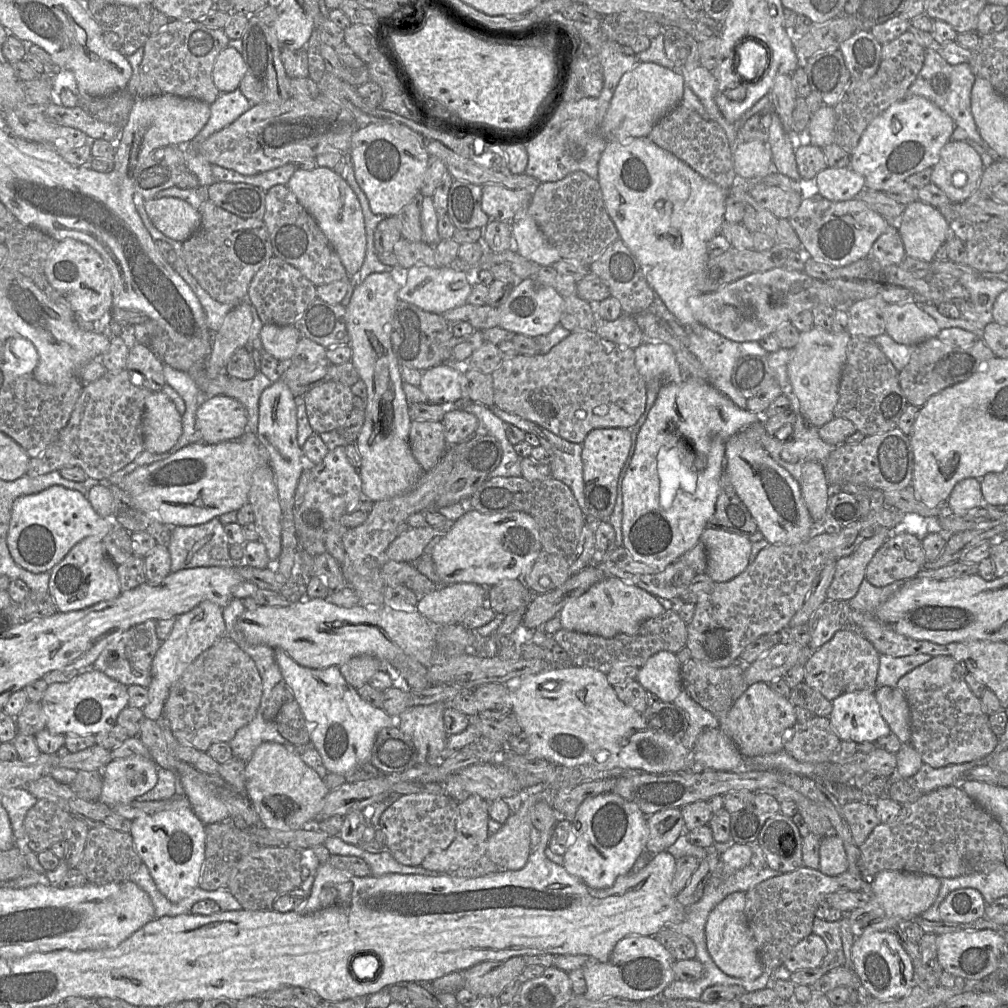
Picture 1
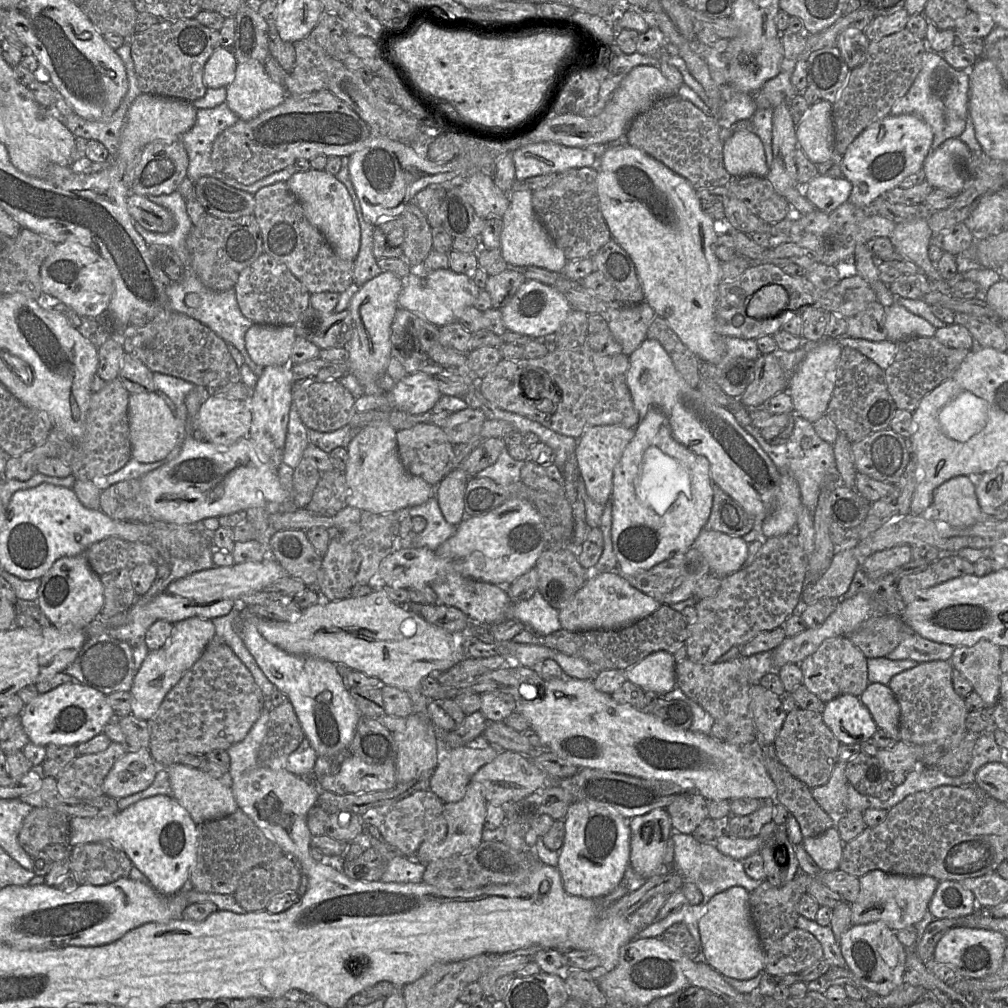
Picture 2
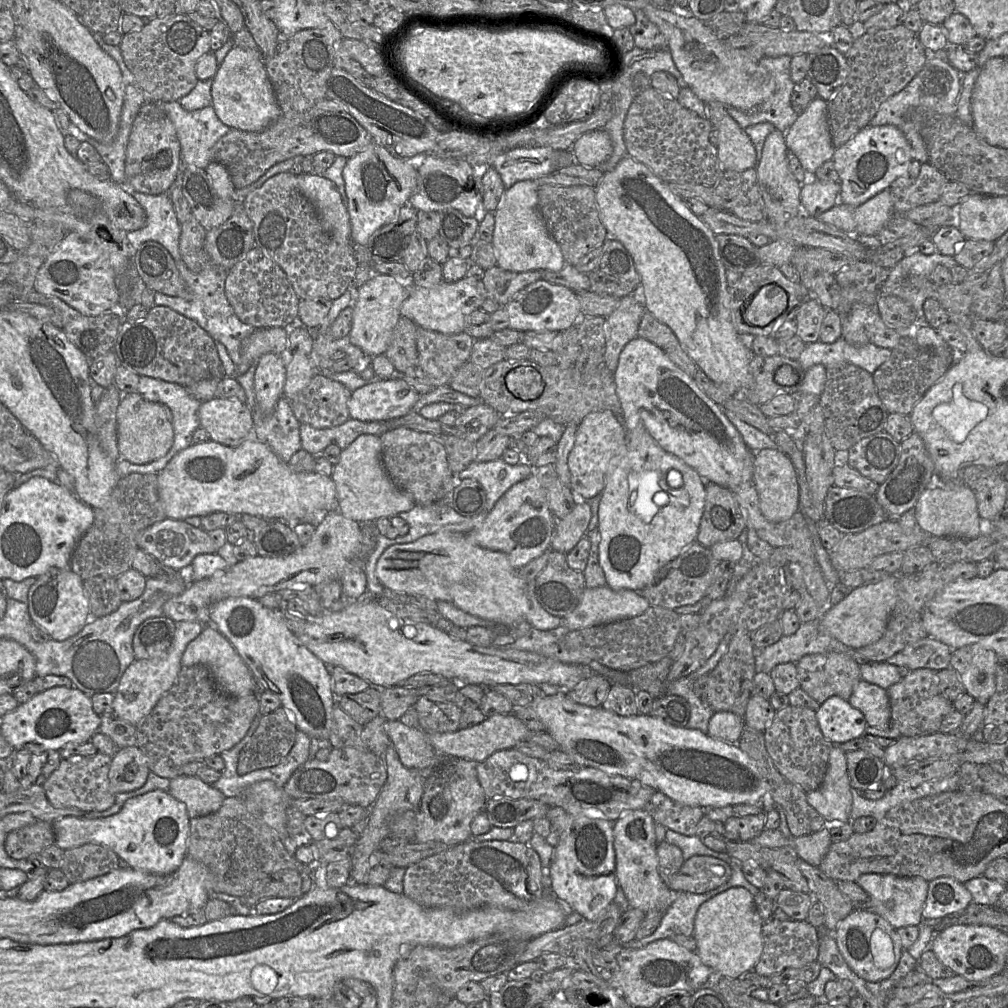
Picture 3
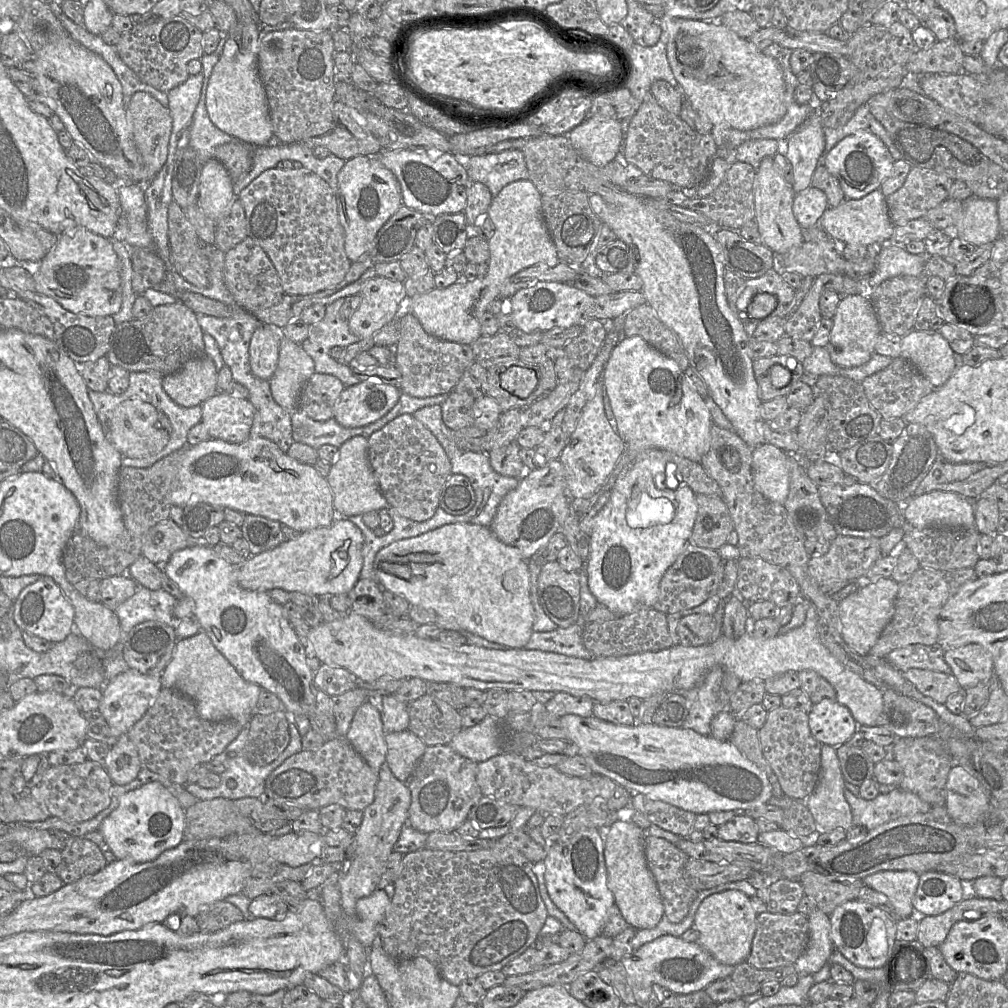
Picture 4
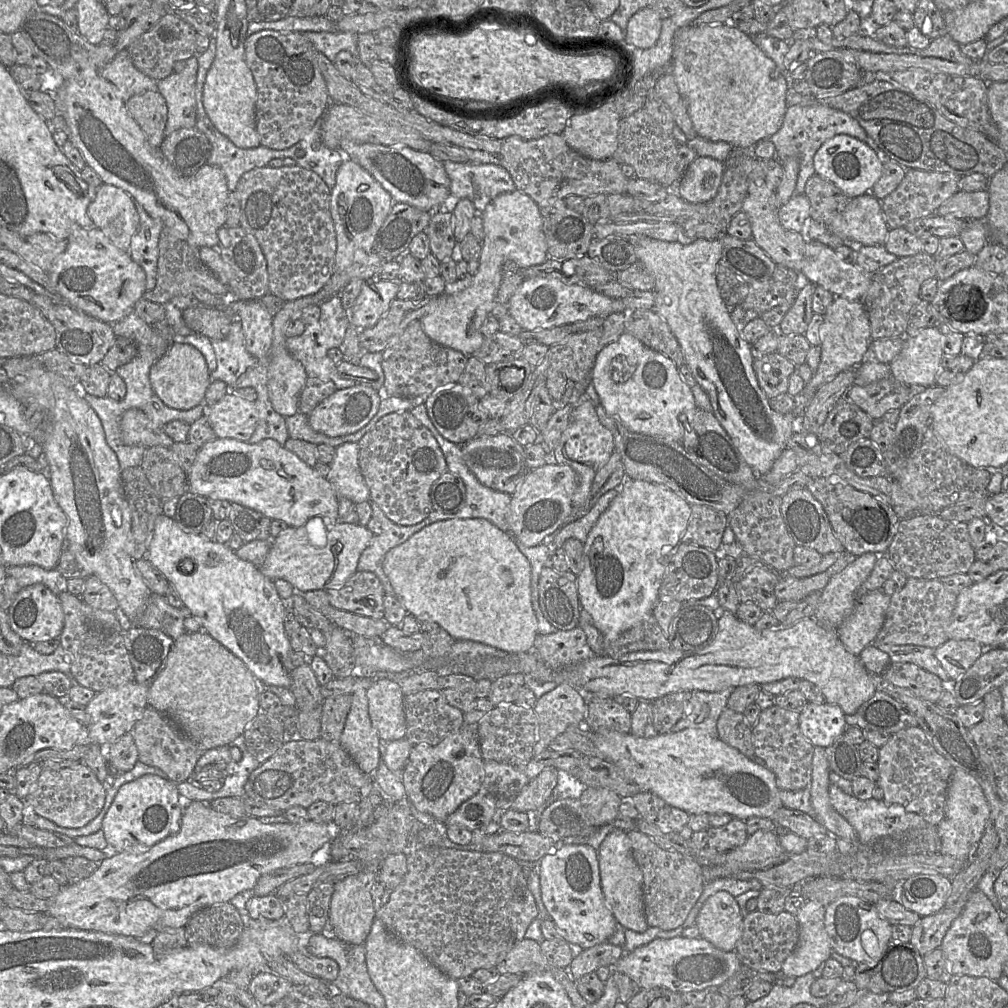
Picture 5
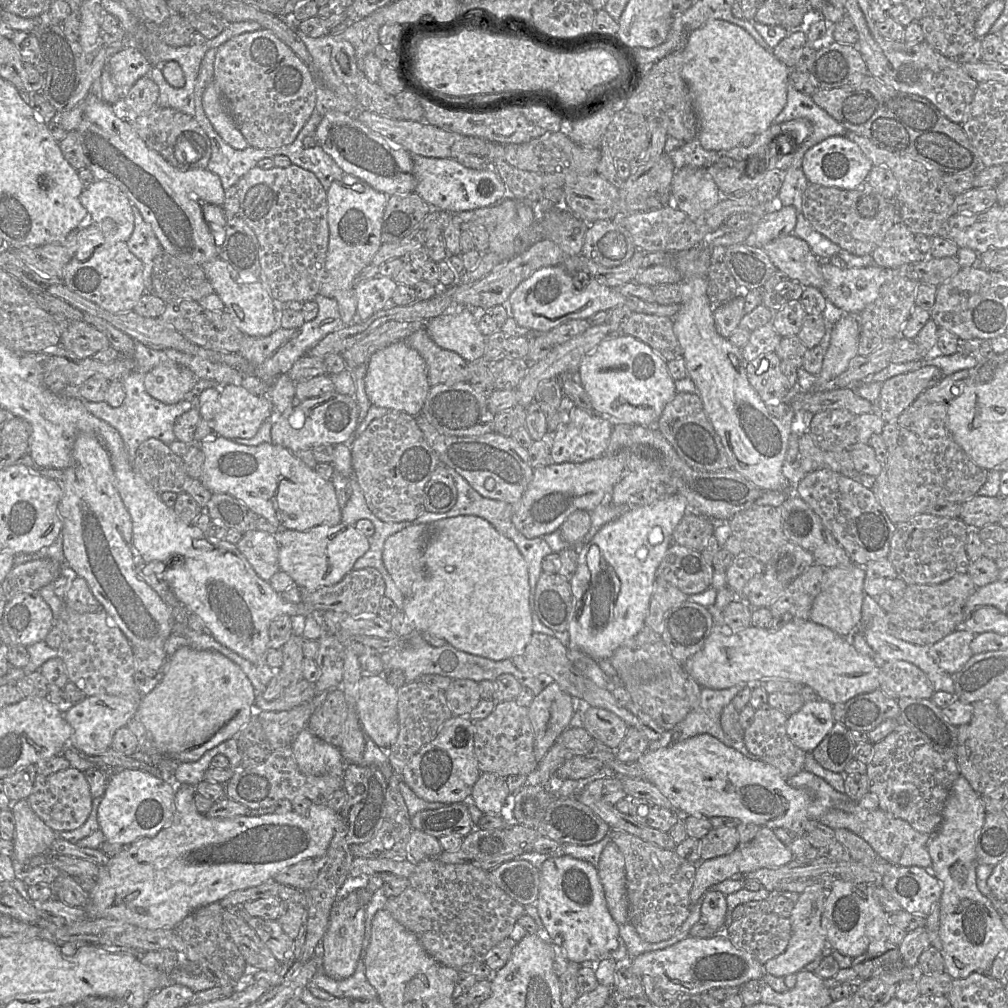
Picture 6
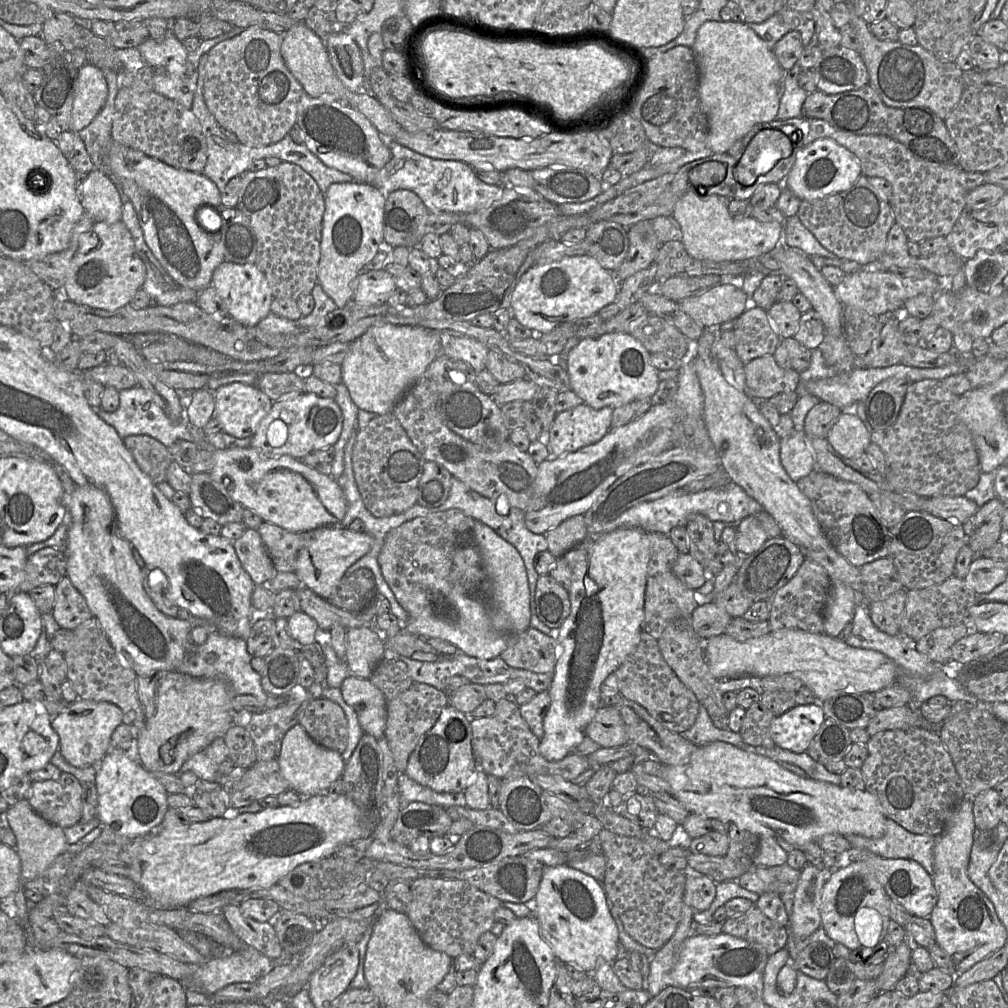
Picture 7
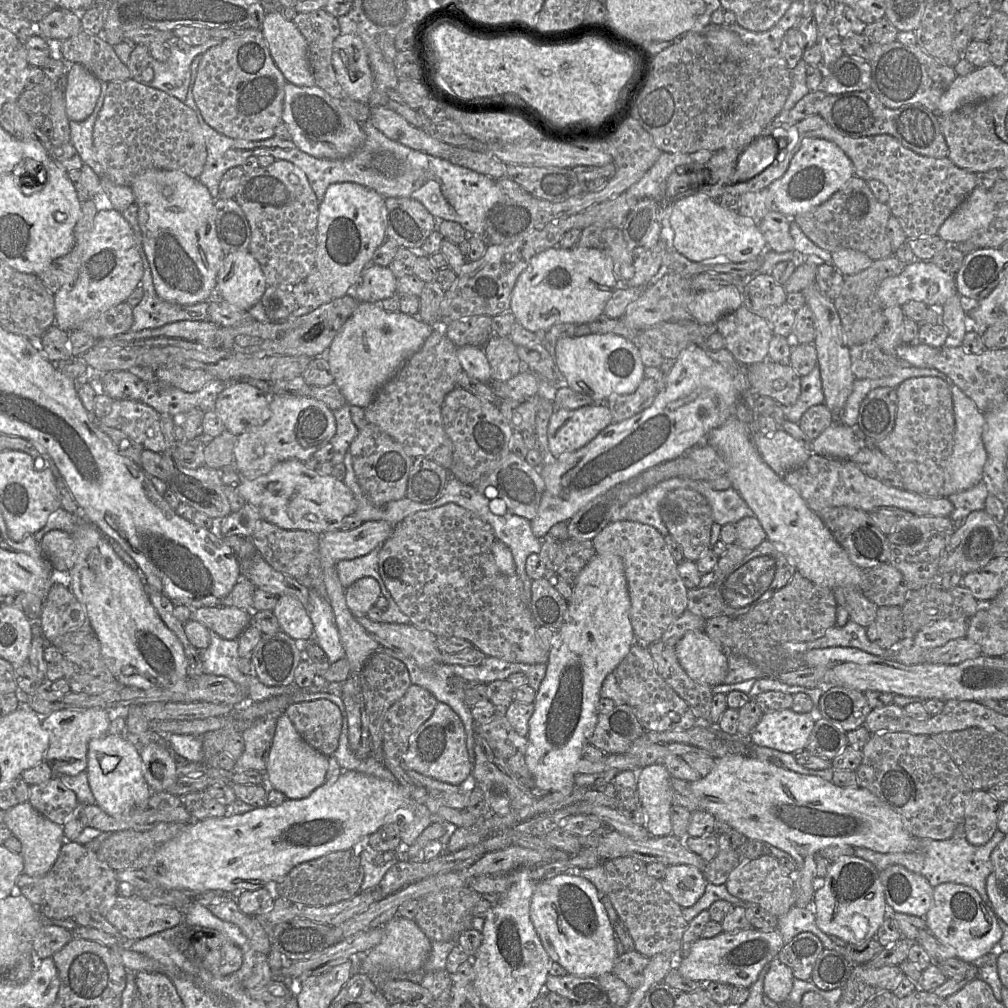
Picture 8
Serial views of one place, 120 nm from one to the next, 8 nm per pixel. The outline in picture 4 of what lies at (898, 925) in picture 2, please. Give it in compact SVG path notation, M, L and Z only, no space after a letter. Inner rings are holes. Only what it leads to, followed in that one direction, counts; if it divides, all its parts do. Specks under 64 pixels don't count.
M881 871L871 874L862 882L877 892L884 894L896 914L901 918L909 918L913 912L912 900L919 883L917 873L913 871Z

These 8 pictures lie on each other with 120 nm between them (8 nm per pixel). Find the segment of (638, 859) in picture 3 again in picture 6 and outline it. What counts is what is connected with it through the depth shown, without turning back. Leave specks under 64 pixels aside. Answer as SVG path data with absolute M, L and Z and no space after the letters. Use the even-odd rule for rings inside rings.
M612 841L601 853L598 876L604 889L610 915L617 924L628 923L625 863L623 855Z

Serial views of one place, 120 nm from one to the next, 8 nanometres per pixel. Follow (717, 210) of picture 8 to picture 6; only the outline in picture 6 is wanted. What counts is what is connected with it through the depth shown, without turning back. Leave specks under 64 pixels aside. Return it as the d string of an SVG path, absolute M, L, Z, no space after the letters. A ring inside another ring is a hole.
M683 167L675 170L671 185L676 207L691 219L713 208L720 200L734 198L723 194L707 169ZM783 206L781 209L764 215L754 226L743 244L763 248L770 241L793 234L797 223L797 210L794 206Z

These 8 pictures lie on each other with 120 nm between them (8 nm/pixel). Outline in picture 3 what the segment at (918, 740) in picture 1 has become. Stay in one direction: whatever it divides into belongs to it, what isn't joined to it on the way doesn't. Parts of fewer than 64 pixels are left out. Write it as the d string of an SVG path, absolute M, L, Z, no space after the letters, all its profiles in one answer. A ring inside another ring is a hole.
M929 668L910 670L900 681L886 689L890 701L891 726L901 736L940 732L943 718L954 709L953 702L944 697L939 689L937 672Z

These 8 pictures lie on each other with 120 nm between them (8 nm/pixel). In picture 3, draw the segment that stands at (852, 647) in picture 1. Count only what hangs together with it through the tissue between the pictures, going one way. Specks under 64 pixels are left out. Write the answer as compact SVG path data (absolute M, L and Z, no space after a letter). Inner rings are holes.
M842 653L807 654L796 668L799 687L819 704L831 696L848 700L861 680L860 664Z

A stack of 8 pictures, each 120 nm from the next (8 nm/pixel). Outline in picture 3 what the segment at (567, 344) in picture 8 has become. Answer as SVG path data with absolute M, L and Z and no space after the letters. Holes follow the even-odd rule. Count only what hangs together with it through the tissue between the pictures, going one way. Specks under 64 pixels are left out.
M642 337L632 339L621 351L613 376L628 432L644 428L663 450L682 459L710 483L731 489L752 481L755 452L746 445L726 417L724 409L711 400L694 379L674 364L660 347Z

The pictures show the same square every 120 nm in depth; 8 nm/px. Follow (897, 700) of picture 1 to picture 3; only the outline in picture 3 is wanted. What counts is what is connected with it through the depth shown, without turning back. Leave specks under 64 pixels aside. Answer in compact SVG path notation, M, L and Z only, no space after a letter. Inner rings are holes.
M861 679L848 702L863 713L869 726L886 729L891 725L887 690Z

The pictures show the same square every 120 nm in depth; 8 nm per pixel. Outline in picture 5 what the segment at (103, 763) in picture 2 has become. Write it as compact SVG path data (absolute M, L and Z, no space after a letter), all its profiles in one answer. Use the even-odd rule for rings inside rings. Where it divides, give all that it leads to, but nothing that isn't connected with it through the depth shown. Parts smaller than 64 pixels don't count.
M85 765L61 770L43 769L35 790L25 801L33 807L37 815L58 826L80 828L91 822L102 810L106 797L104 785Z

